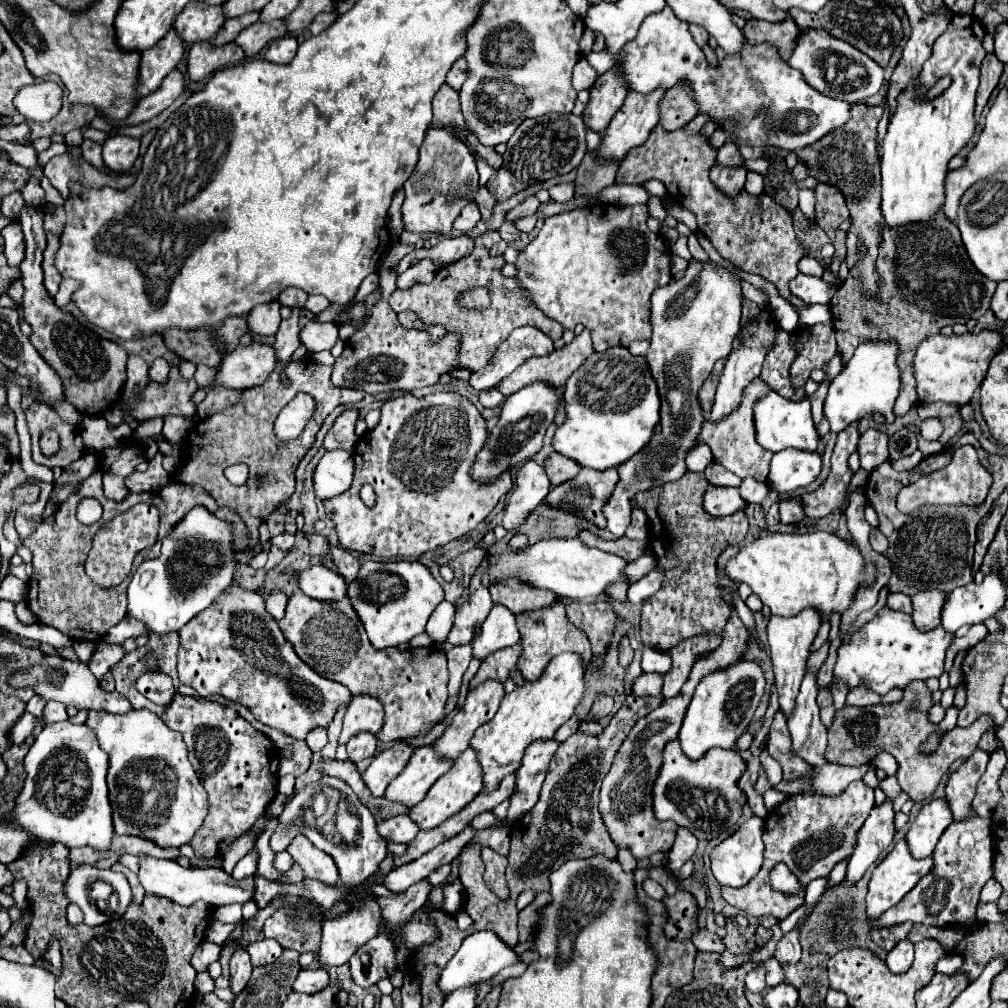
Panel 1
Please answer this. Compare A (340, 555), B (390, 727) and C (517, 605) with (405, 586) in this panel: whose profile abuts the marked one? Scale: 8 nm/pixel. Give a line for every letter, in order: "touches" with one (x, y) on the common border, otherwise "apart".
A: touches (355, 575)
B: touches (364, 627)
C: apart

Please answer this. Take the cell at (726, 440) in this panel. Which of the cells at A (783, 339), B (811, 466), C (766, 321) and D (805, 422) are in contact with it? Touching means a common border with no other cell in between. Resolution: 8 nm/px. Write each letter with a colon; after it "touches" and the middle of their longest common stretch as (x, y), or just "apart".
A: touches (764, 383)
B: touches (769, 467)
C: touches (734, 410)
D: touches (753, 425)

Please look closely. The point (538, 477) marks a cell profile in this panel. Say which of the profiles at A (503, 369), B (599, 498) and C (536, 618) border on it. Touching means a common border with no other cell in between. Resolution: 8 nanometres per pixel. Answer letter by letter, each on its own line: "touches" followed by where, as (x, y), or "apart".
A: apart
B: touches (546, 495)
C: apart

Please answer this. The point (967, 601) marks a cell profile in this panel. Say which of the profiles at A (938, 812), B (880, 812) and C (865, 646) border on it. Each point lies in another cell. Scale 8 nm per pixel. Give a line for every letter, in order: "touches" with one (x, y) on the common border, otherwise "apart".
A: apart
B: apart
C: touches (945, 629)

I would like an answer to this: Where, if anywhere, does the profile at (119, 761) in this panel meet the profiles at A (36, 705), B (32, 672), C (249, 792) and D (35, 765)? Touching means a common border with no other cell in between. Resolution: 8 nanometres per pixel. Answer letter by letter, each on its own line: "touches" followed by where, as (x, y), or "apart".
A: apart
B: touches (109, 712)
C: touches (193, 770)
D: touches (106, 774)

